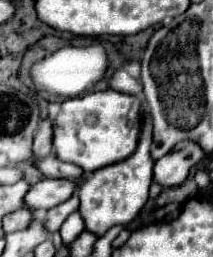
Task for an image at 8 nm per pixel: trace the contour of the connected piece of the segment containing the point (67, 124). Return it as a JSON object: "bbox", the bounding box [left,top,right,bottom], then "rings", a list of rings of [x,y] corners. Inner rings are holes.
{"bbox":[53,90,143,172],"rings":[[[117,90],[89,92],[79,98],[69,98],[61,104],[61,112],[53,126],[53,146],[63,162],[79,164],[85,172],[95,172],[109,164],[129,158],[139,142],[143,128],[143,102],[139,96]]]}

